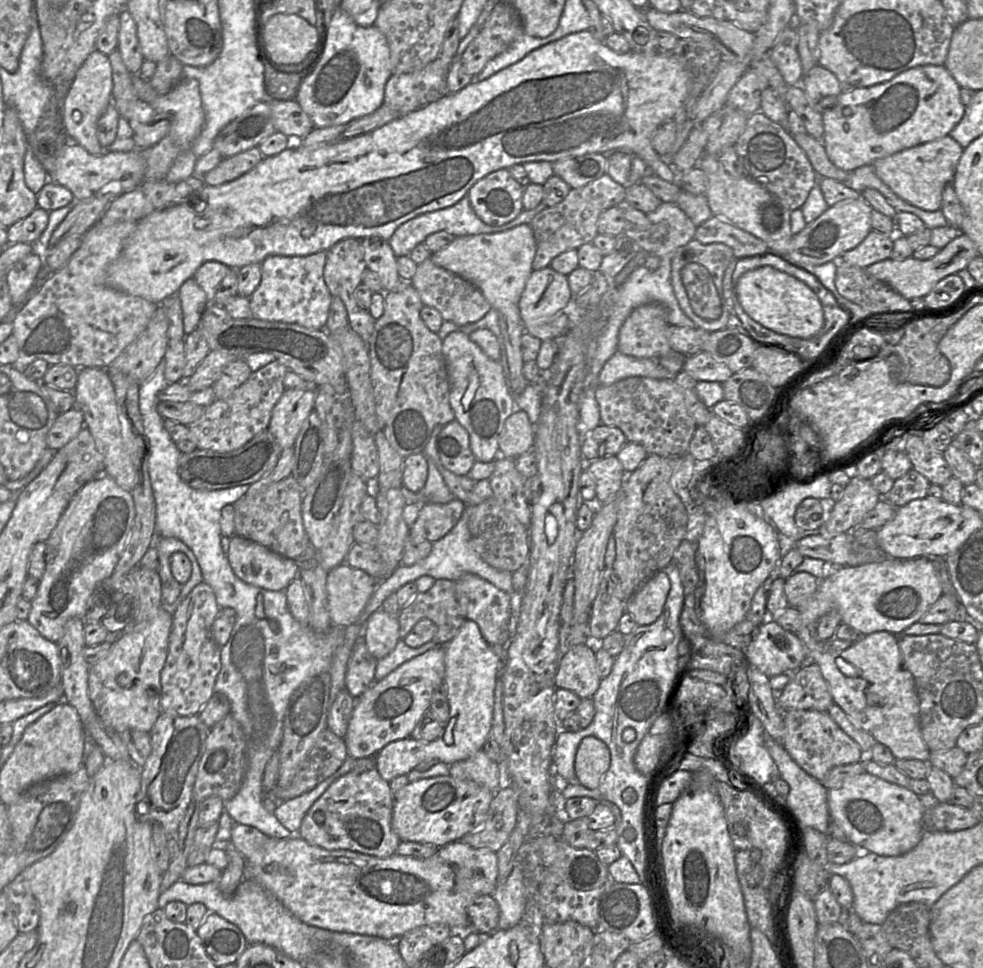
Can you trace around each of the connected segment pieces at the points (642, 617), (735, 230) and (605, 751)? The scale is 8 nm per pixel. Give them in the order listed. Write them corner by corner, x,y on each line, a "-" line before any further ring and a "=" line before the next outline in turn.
665,572
655,573
627,600
626,611
640,626
654,623
663,612
670,587
671,583
=
715,215
697,227
694,238
702,244
725,244
733,250
737,259
769,251
764,241
=
588,736
579,744
575,757
575,773
580,784
597,789
610,766
610,751
600,739

